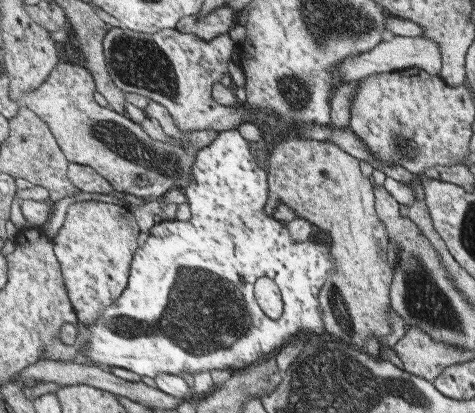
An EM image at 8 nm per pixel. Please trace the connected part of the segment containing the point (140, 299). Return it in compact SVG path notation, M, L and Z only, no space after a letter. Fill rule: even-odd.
M232 130L221 132L220 137L209 147L203 148L197 156L197 161L194 167L194 181L185 189L192 210L194 218L191 221L179 221L178 219L168 219L165 223L159 222L153 228L153 235L144 245L139 249L138 254L134 259L134 266L131 269L131 282L128 290L123 294L123 299L119 299L119 303L115 302L107 312L98 319L96 325L89 326L91 331L91 339L82 348L77 361L99 365L102 367L124 367L131 372L137 372L139 375L146 375L147 377L159 377L163 373L180 374L201 373L202 371L213 371L213 369L231 369L232 371L245 369L250 365L258 362L270 361L271 358L276 357L280 351L295 339L297 335L310 334L319 335L326 333L323 319L321 318L321 305L319 304L319 291L325 285L327 279L334 270L334 257L330 254L329 247L321 243L311 242L305 240L302 242L295 241L288 224L283 225L279 219L275 219L273 215L265 213L265 207L269 205L269 197L271 197L271 185L269 185L269 173L266 168L263 168L258 162L257 156L250 145L250 141L242 135L241 131ZM263 277L271 277L275 279L281 286L284 293L284 300L286 303L286 310L281 319L273 319L267 315L267 311L263 309L263 305L258 300L257 285L258 281Z

